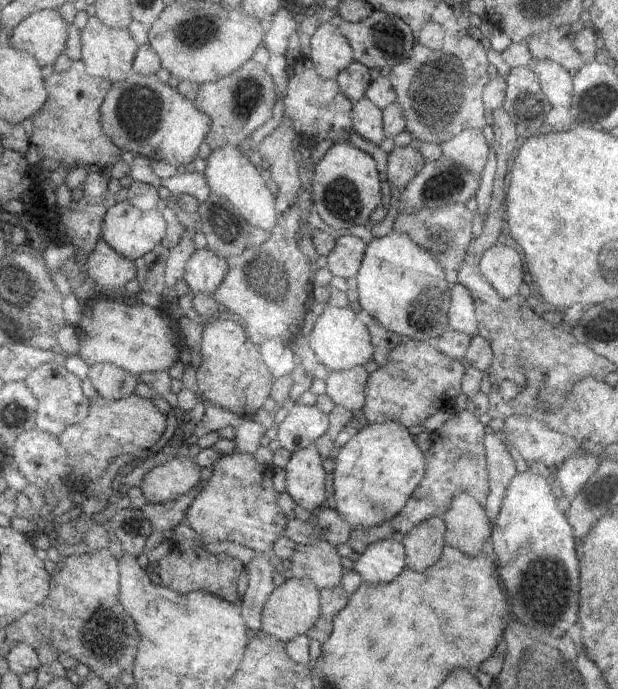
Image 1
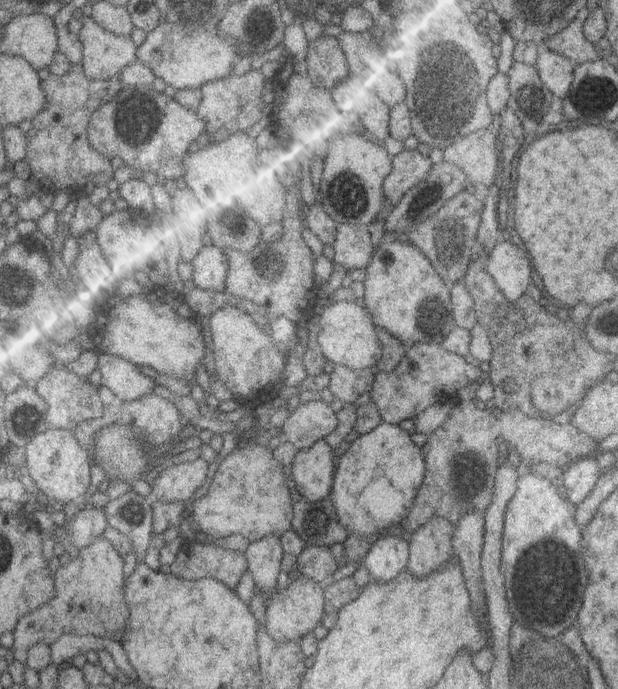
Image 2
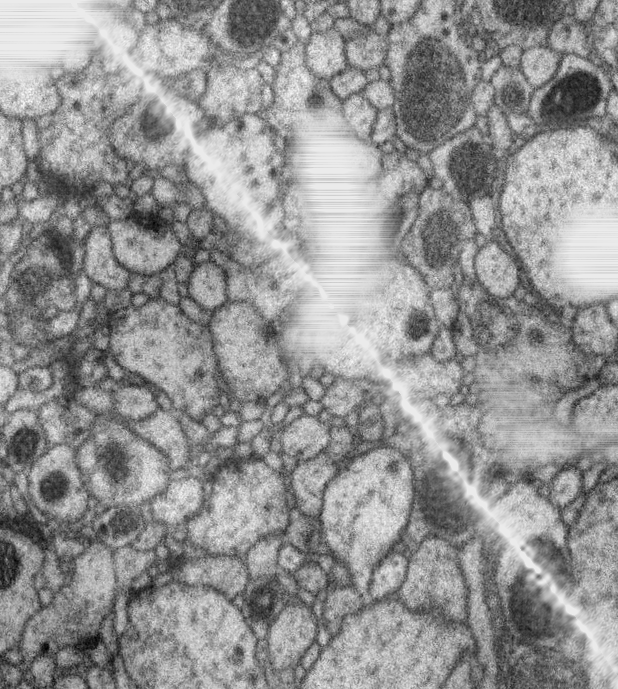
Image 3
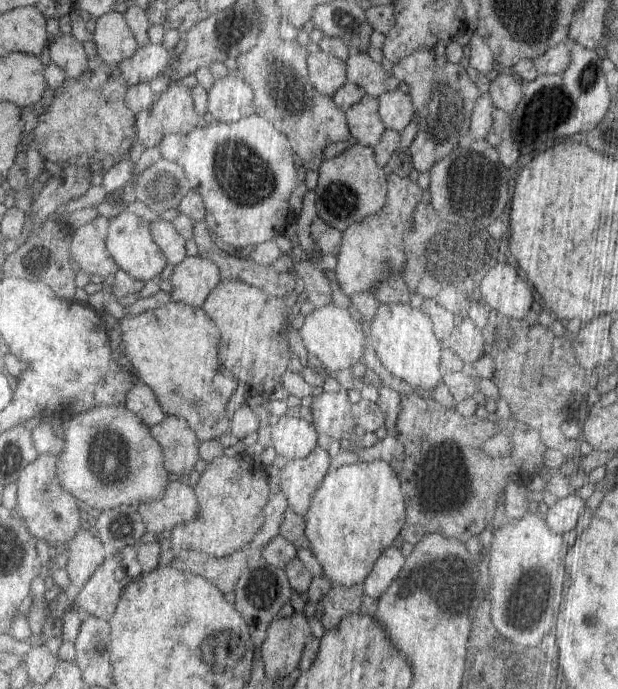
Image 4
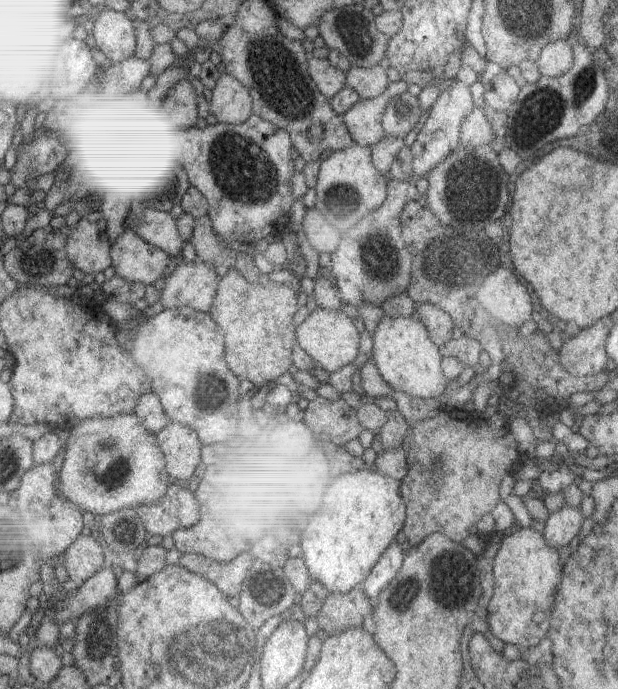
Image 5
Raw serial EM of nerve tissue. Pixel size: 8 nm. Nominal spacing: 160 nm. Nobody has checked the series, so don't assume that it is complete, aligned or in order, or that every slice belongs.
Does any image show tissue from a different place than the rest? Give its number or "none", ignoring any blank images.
none

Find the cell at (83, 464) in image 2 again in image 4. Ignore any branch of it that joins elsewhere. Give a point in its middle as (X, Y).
(51, 513)

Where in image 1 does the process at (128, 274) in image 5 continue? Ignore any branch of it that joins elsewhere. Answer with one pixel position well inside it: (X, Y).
(132, 233)

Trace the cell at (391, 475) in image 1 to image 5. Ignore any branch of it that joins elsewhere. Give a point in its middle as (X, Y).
(362, 512)

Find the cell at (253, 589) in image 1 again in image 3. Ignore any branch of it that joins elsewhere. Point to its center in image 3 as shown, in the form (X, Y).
(263, 559)

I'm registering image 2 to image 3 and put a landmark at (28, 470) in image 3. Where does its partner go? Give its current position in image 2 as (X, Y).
(29, 458)

